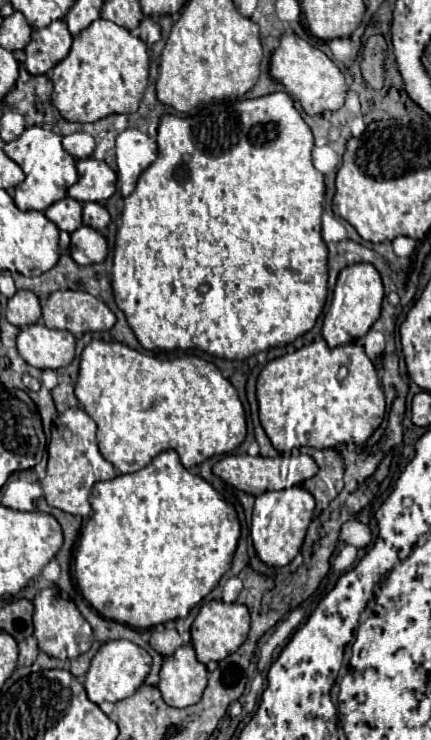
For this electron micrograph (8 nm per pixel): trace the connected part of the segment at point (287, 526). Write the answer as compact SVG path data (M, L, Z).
M294 486L278 492L264 492L256 496L250 534L260 560L272 568L286 566L298 554L308 524L312 522L312 514L314 514L314 498L308 490L302 490L302 486Z

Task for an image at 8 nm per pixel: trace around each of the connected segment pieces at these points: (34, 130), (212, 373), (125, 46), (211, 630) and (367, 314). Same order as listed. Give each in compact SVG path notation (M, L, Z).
M30 126L22 132L20 138L14 142L8 142L4 146L6 154L24 170L26 180L16 186L14 202L20 210L40 210L44 212L54 202L66 198L68 188L78 182L76 172L76 160L62 148L62 138L54 134L52 130L46 130L42 126Z
M92 340L80 362L76 398L96 422L98 448L120 472L138 472L164 450L174 450L186 468L216 454L228 454L244 442L246 418L234 386L222 372L198 356L160 360L120 342Z
M98 18L74 36L70 54L52 70L52 84L52 102L68 122L96 122L108 114L132 114L148 84L148 48L126 28Z
M212 600L202 604L194 624L192 624L192 646L196 650L196 658L202 664L208 662L220 662L226 656L230 656L232 652L236 652L242 642L246 640L250 630L250 614L248 608L242 604L226 604L220 600Z
M352 264L346 266L338 274L338 282L332 294L332 304L328 312L324 314L324 324L322 324L322 336L328 342L330 348L340 346L338 342L338 330L344 330L350 338L362 338L370 326L378 320L380 316L380 306L384 300L384 288L378 270L372 264Z

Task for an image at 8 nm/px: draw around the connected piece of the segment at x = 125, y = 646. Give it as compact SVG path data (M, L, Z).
M114 640L114 642L102 644L102 648L92 658L90 670L86 674L84 688L88 698L94 704L102 704L102 702L118 702L132 696L148 676L150 662L152 662L150 654L144 648L132 644L130 640Z

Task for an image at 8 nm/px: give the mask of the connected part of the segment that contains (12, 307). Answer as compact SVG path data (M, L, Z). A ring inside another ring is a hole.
M18 290L10 300L6 308L6 320L14 326L30 326L40 320L40 302L34 292L30 290Z

